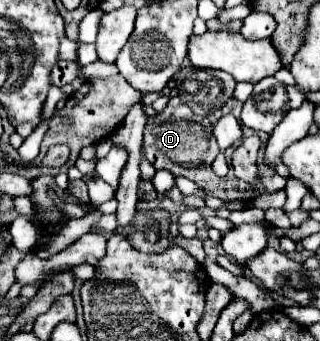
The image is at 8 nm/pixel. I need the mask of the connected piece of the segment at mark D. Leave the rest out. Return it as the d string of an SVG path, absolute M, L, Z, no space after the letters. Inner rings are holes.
M172 97L166 105L166 109L162 113L156 113L154 117L150 117L150 121L146 123L146 129L144 129L144 155L146 159L154 165L156 171L160 169L166 169L170 171L174 177L186 177L190 181L194 181L196 185L200 185L202 189L206 189L206 193L210 193L212 197L218 197L222 201L252 201L256 199L260 193L272 193L272 191L280 191L284 189L286 185L286 179L280 177L276 171L272 171L266 163L264 157L264 149L266 148L269 134L262 132L262 145L259 149L259 165L258 181L256 183L246 183L246 181L240 181L233 173L231 167L231 158L234 149L227 148L224 152L227 163L230 170L226 177L218 177L214 171L212 171L211 164L219 153L219 148L216 145L216 141L208 141L208 135L206 135L206 127L200 123L200 121L194 121L194 113L188 111L178 97Z

